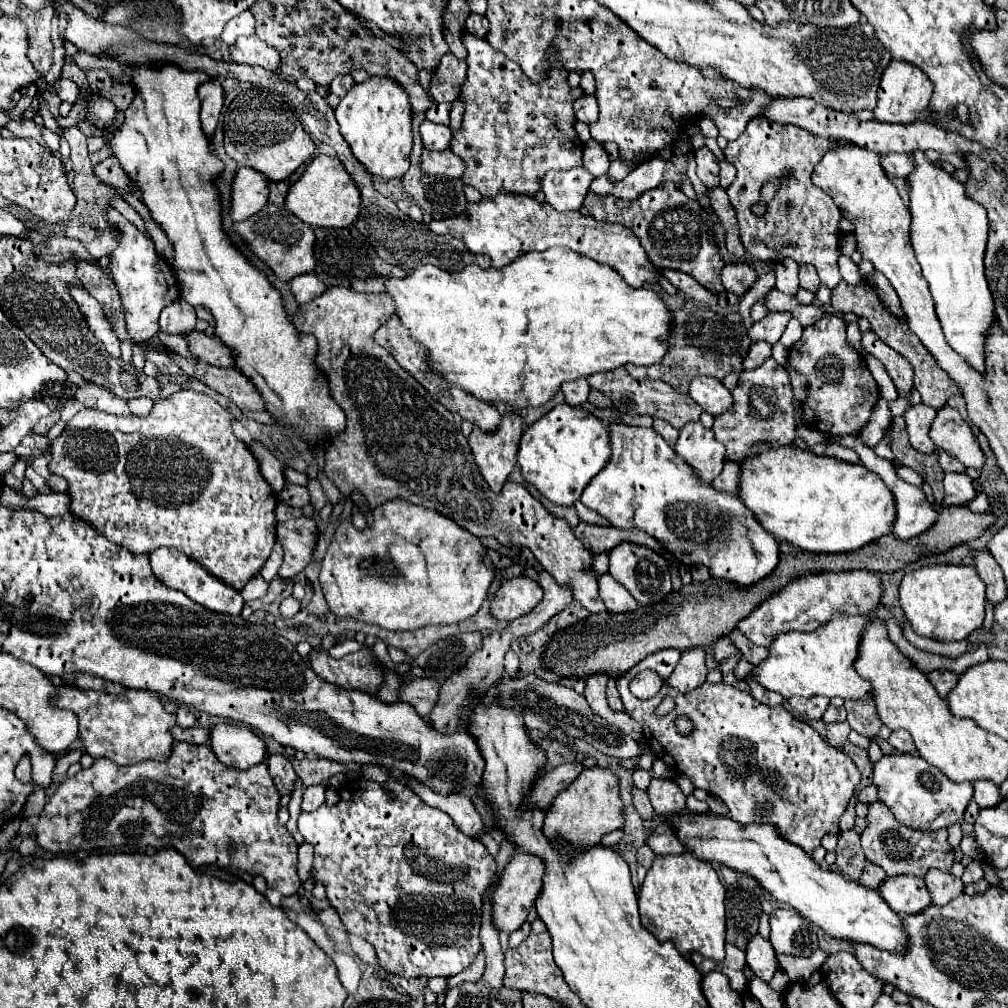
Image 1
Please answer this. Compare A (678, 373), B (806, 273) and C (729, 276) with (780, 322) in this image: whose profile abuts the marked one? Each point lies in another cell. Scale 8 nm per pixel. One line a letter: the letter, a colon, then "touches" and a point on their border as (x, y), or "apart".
A: touches (749, 336)
B: apart
C: apart

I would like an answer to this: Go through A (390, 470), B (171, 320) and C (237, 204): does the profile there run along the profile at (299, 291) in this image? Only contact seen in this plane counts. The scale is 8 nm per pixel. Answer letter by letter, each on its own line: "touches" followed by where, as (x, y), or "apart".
A: touches (314, 298)
B: apart
C: apart

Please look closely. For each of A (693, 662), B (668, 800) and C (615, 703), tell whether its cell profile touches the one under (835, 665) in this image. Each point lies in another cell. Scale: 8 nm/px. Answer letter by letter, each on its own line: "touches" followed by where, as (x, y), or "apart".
A: apart
B: apart
C: apart

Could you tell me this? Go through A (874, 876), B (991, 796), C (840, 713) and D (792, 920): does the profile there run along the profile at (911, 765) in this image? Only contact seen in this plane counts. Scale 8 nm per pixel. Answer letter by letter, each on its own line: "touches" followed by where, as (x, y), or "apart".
A: apart
B: touches (973, 791)
C: apart
D: apart

